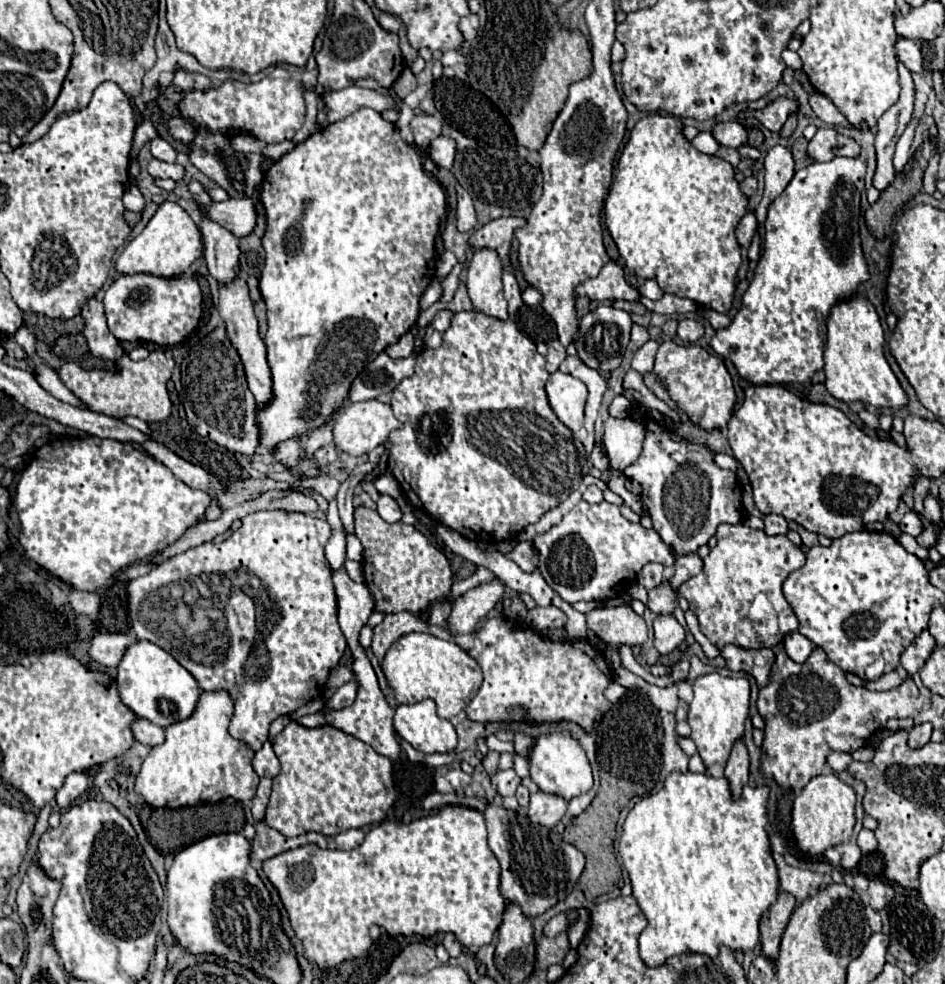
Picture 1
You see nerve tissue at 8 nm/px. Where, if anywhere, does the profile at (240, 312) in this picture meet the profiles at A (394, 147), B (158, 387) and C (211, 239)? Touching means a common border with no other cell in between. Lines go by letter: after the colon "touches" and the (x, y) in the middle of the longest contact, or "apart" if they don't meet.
A: touches (270, 373)
B: apart
C: touches (230, 280)

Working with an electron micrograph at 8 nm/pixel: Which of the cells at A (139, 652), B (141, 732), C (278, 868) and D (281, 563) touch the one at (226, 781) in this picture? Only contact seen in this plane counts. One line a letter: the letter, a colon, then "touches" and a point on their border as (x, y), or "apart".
A: touches (188, 716)
B: touches (163, 741)
C: apart
D: touches (231, 717)

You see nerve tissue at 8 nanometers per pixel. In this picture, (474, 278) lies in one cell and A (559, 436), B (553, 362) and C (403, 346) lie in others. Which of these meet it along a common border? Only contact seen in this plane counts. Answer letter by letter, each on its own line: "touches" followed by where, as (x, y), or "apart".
A: touches (490, 315)
B: apart
C: apart

